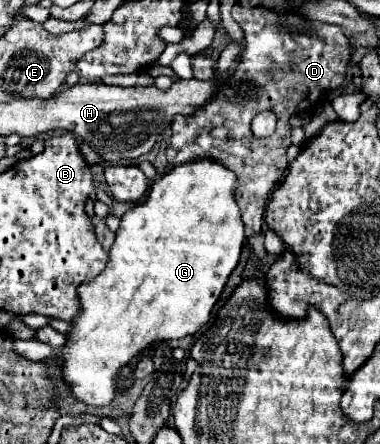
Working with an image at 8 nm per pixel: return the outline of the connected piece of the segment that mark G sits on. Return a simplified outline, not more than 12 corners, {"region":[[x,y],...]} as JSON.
{"region":[[173,167],[125,211],[61,349],[109,405],[155,341],[193,335],[245,241],[237,175]]}

